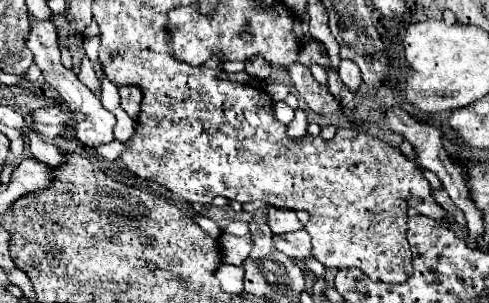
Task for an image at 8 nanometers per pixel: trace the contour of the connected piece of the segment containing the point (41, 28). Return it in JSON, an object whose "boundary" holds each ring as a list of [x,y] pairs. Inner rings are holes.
{"boundary":[[[29,16],[29,20],[31,20],[31,36],[29,36],[29,40],[27,40],[27,46],[31,48],[34,63],[41,70],[45,82],[51,84],[51,86],[59,92],[59,96],[69,104],[69,110],[71,110],[71,112],[77,112],[77,114],[83,114],[83,116],[85,116],[85,120],[75,126],[77,138],[79,138],[85,146],[95,146],[95,144],[103,144],[103,142],[115,140],[115,138],[113,138],[115,116],[113,116],[109,110],[105,110],[105,106],[101,104],[99,96],[93,94],[93,92],[77,78],[77,74],[75,74],[73,70],[65,68],[61,63],[55,24],[53,24],[51,20],[43,20],[43,22],[41,22],[41,20],[33,20],[31,16]]]}

